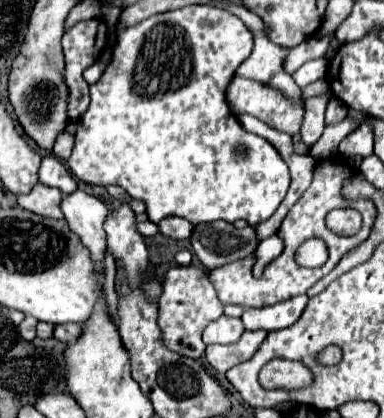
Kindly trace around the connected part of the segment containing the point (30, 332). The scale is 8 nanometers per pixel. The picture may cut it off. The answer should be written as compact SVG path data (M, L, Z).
M29 316L19 324L19 334L21 334L23 340L31 342L35 338L35 324L37 324L37 320L35 318L29 318Z

